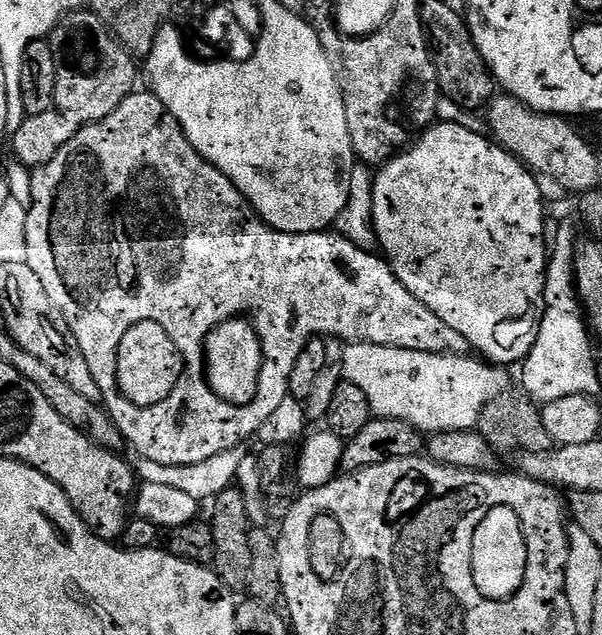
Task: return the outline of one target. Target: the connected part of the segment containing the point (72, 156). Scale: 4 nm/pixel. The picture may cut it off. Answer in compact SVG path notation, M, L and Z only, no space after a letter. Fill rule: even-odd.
M133 92L110 116L106 116L99 124L88 124L80 130L61 150L53 153L50 161L44 166L35 167L31 171L33 184L33 207L28 210L26 216L26 258L28 267L42 280L42 288L46 288L46 296L54 304L64 323L68 325L68 331L72 339L76 341L77 348L84 353L86 364L90 364L90 376L100 389L100 397L108 414L118 424L125 443L137 450L137 455L146 460L154 460L154 464L166 464L167 466L185 466L186 464L202 464L202 460L210 460L210 456L218 456L218 452L226 452L243 447L247 438L255 439L259 435L262 424L270 420L270 415L282 400L289 398L288 381L290 372L294 368L294 360L302 356L302 348L313 338L319 336L325 340L341 338L341 343L369 342L375 346L389 346L390 348L402 348L403 350L417 350L418 352L430 352L431 354L458 354L461 356L469 353L470 347L465 338L458 336L454 328L448 324L442 324L422 300L418 300L400 283L398 276L392 271L391 266L379 253L358 248L350 240L346 240L339 232L319 230L309 234L287 234L276 230L273 226L267 226L262 219L257 218L255 210L248 205L242 192L223 174L214 164L210 164L199 152L186 140L182 128L174 120L174 116L158 100L158 96L151 92ZM247 316L253 329L260 338L263 362L260 368L260 379L257 380L257 394L245 406L232 406L212 394L208 389L208 381L205 378L205 342L208 334L216 326L232 319ZM139 321L154 321L165 328L170 339L177 345L178 352L184 361L184 371L177 382L177 386L164 400L153 407L138 407L126 400L120 394L118 384L118 348L121 336L127 329Z

